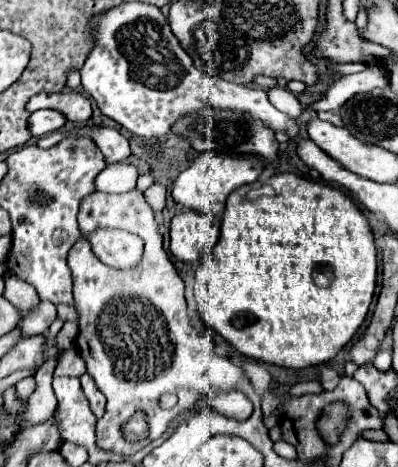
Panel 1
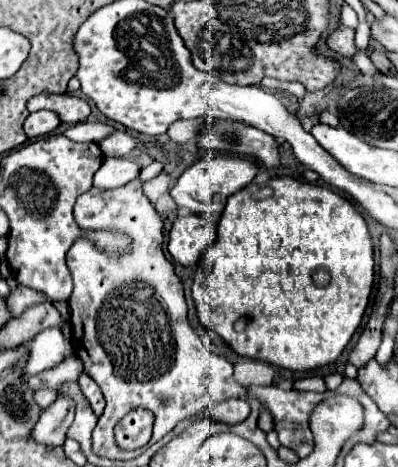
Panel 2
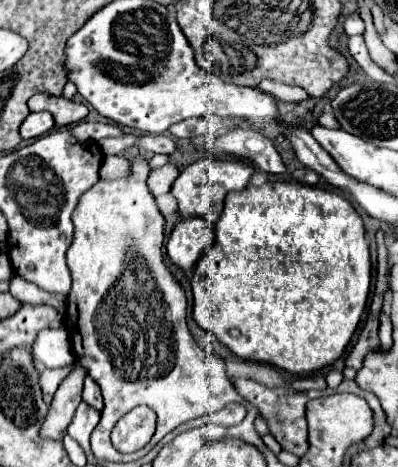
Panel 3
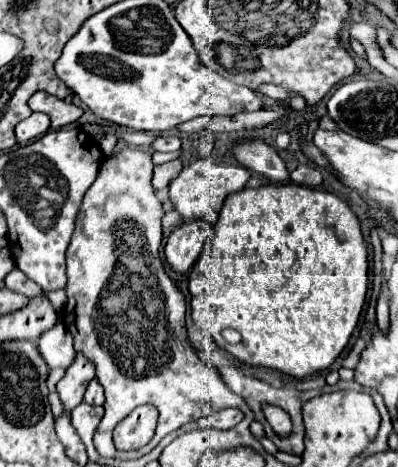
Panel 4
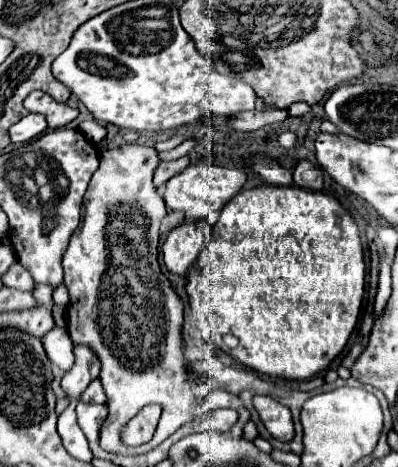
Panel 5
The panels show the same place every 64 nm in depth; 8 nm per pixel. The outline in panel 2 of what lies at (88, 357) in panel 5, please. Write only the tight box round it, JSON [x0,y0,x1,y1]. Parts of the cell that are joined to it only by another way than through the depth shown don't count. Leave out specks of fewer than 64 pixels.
[32,398,74,446]

